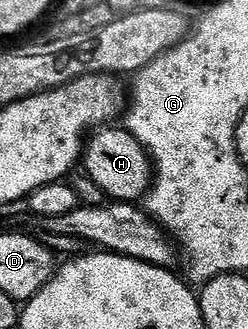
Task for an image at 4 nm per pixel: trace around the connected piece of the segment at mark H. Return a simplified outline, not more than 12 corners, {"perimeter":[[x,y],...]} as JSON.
{"perimeter":[[108,124],[88,137],[86,177],[117,202],[138,203],[153,177],[147,149]]}

